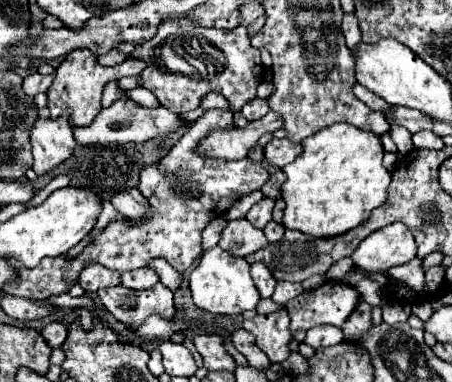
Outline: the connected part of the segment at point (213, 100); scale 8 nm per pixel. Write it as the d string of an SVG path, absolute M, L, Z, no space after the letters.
M211 92L203 97L200 106L204 109L218 108L231 111L228 101L220 94Z

